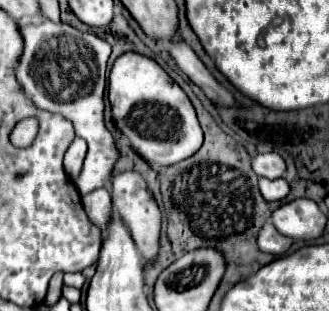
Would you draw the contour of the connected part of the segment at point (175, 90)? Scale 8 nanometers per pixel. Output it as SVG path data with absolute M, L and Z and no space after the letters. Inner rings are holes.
M133 51L117 57L113 63L113 69L109 73L109 93L107 95L109 95L113 119L119 127L119 131L129 137L131 147L145 161L155 163L155 165L173 165L199 151L199 147L203 143L203 131L199 127L193 105L191 105L189 97L185 95L185 91L153 59L133 53Z

